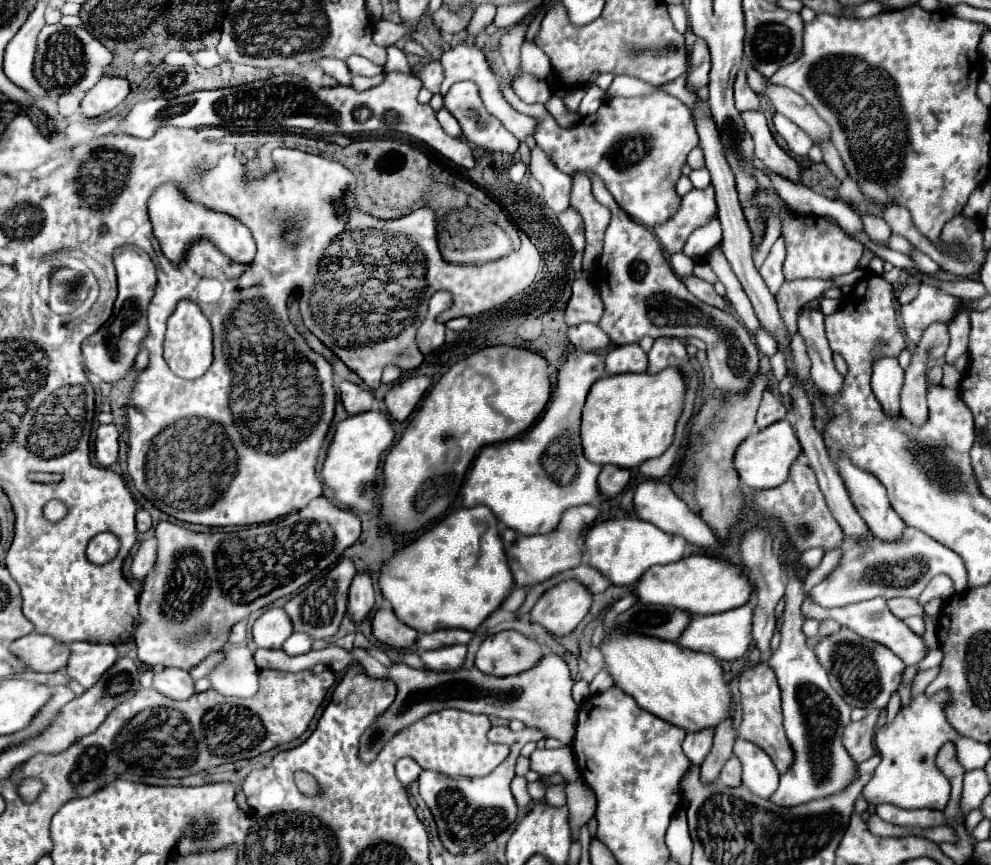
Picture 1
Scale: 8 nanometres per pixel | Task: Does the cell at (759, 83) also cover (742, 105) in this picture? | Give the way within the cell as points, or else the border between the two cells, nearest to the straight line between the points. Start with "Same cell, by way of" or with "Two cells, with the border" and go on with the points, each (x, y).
Two cells, with the border (746, 65), (748, 84), (758, 94), (762, 96)

